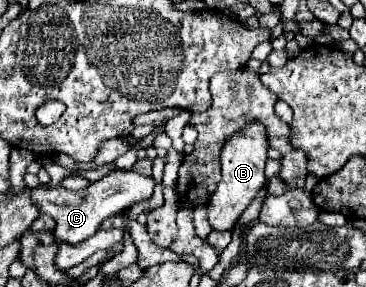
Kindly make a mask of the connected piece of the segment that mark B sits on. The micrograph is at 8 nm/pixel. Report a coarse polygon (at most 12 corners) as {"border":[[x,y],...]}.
{"border":[[246,123],[222,147],[208,221],[230,231],[264,187],[266,127]]}

